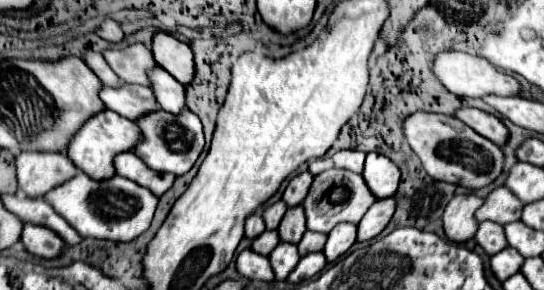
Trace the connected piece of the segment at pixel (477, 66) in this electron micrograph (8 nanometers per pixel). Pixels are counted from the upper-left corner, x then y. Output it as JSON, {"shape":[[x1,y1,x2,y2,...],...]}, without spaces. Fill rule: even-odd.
{"shape":[[453,49,435,55,433,65,431,65,431,73,447,91,451,91,459,97,483,97,487,93,517,95,517,91,519,91,519,83,511,75,497,71,489,61,485,61,477,55,467,55,467,53,453,51]]}

